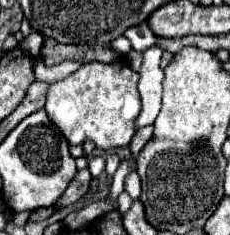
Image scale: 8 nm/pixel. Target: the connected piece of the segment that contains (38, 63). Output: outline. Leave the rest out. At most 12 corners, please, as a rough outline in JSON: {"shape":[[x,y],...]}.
{"shape":[[41,58],[33,67],[35,80],[55,82],[66,78],[83,64],[65,61],[48,67]]}

